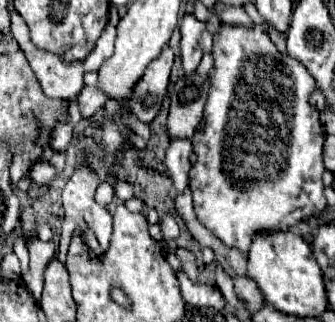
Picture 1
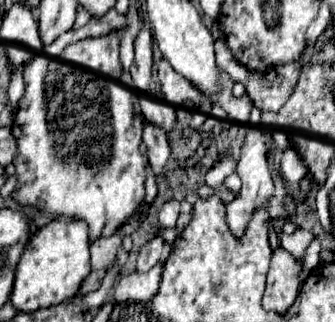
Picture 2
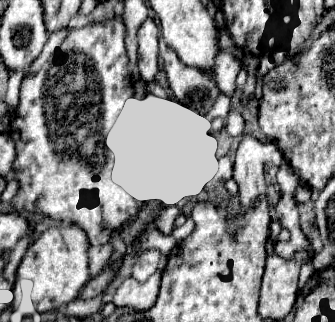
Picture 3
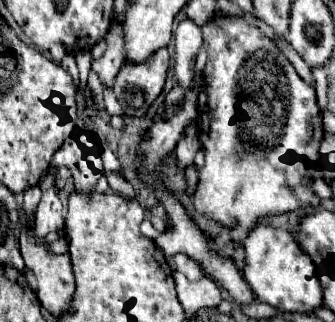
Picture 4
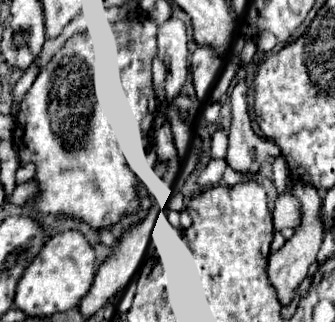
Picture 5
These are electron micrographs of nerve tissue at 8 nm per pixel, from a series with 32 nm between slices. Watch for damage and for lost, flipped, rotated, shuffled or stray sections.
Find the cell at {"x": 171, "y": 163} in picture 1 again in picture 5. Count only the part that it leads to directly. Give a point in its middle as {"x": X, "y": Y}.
{"x": 162, "y": 139}

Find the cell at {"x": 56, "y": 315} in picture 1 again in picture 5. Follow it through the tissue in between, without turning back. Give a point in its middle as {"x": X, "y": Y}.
{"x": 285, "y": 269}

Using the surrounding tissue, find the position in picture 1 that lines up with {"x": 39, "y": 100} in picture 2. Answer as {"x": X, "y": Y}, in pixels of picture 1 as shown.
{"x": 298, "y": 108}

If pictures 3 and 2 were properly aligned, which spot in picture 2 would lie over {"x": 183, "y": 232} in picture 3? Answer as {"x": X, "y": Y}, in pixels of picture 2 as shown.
{"x": 186, "y": 222}

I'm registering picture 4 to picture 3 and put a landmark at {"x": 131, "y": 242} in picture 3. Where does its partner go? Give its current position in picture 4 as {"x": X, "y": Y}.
{"x": 203, "y": 242}

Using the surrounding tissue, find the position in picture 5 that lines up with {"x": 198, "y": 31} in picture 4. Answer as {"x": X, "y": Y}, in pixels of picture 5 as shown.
{"x": 161, "y": 32}

